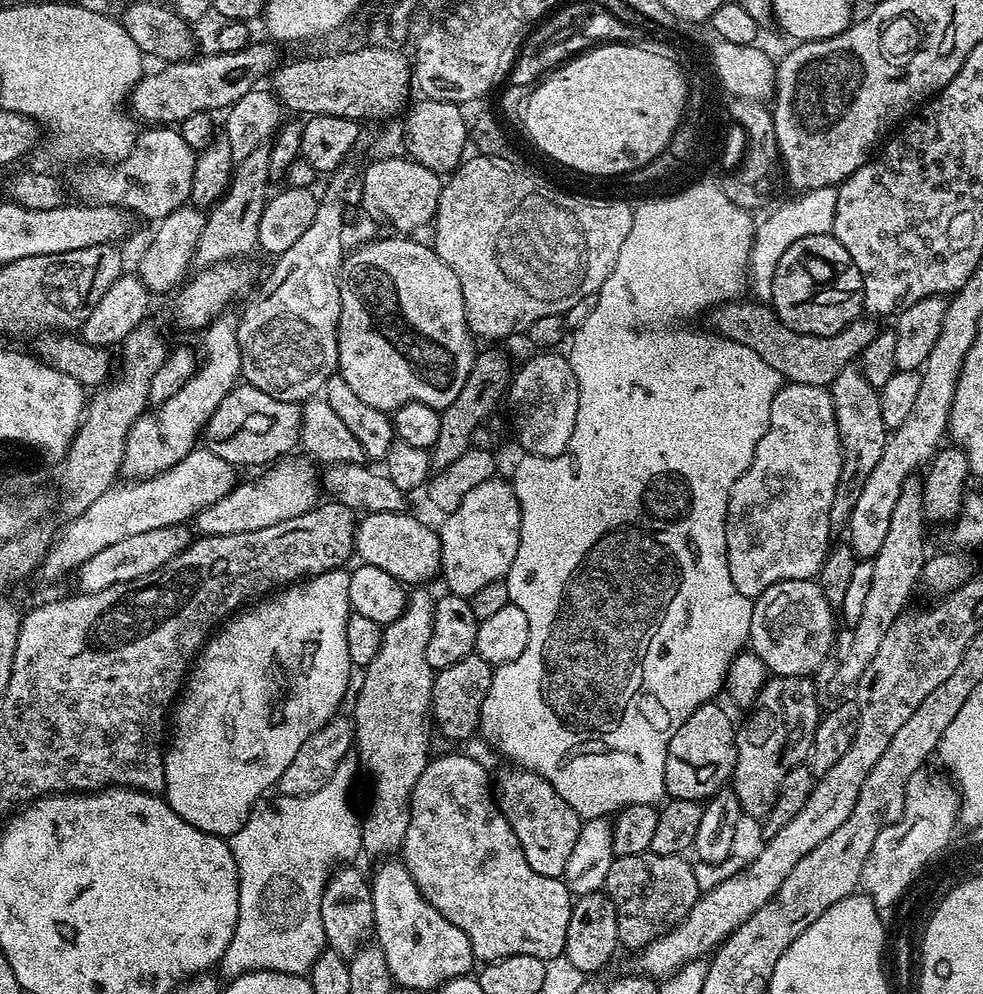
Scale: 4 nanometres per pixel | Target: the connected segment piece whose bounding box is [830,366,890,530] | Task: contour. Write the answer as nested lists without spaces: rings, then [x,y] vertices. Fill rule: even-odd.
[[[849,366],[842,370],[842,374],[834,378],[830,391],[842,446],[842,474],[838,474],[834,506],[830,506],[830,522],[833,529],[840,530],[847,525],[854,510],[854,502],[858,502],[858,494],[862,494],[862,486],[866,486],[866,478],[874,474],[874,466],[878,466],[878,458],[882,458],[882,450],[886,446],[890,430],[882,422],[879,391],[870,386],[870,382],[866,382],[859,367]]]

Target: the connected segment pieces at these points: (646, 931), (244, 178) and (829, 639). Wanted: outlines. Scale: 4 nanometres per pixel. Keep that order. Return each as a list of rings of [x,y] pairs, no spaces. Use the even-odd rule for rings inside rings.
[[[651,850],[642,854],[617,856],[613,859],[603,889],[614,902],[618,918],[619,945],[623,949],[626,947],[633,952],[639,951],[658,936],[664,935],[669,929],[680,924],[697,903],[702,890],[698,886],[695,867],[684,859],[686,858],[683,855],[660,855]]]
[[[258,147],[246,154],[246,158],[238,161],[223,196],[212,204],[204,217],[202,234],[198,234],[194,257],[197,269],[209,268],[212,264],[220,264],[224,260],[245,257],[246,252],[259,245],[258,222],[262,222],[262,210],[270,199],[268,183],[271,178],[267,147]]]
[[[815,579],[778,582],[762,590],[762,594],[753,599],[748,644],[754,655],[762,658],[765,668],[772,676],[811,677],[812,672],[818,671],[823,666],[824,659],[832,652],[832,643],[836,640],[836,620],[838,624],[834,605],[826,598]]]

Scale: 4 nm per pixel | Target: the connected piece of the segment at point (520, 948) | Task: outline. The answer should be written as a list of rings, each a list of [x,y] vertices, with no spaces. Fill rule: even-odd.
[[[440,756],[429,759],[426,770],[422,770],[422,776],[414,782],[414,790],[410,798],[410,826],[406,826],[406,838],[402,849],[402,862],[410,874],[412,881],[418,886],[418,890],[446,918],[446,922],[454,922],[466,938],[472,943],[472,955],[477,961],[487,962],[489,960],[501,960],[514,954],[530,954],[534,958],[545,962],[552,962],[552,959],[563,957],[566,946],[566,926],[570,926],[570,914],[574,897],[564,885],[563,879],[555,876],[543,876],[534,870],[530,870],[530,862],[526,862],[526,854],[522,854],[522,846],[518,846],[518,834],[506,822],[502,810],[496,805],[493,789],[490,787],[490,772],[483,768],[472,756]]]

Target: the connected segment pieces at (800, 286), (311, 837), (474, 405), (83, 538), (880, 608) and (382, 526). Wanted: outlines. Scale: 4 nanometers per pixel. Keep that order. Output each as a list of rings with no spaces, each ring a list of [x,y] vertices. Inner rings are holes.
[[[810,234],[810,238],[798,238],[778,262],[770,306],[790,330],[815,336],[838,334],[850,322],[861,319],[864,312],[862,274],[835,236]]]
[[[349,754],[342,762],[338,762],[338,770],[334,770],[334,778],[322,786],[322,790],[314,790],[314,794],[305,796],[282,796],[279,794],[269,795],[267,798],[257,800],[246,822],[234,835],[227,837],[228,845],[234,858],[234,866],[238,870],[238,926],[234,930],[234,938],[230,938],[230,946],[226,946],[226,954],[220,959],[218,972],[221,977],[235,978],[247,972],[281,972],[291,976],[304,976],[312,969],[314,961],[325,951],[326,941],[322,930],[322,894],[329,876],[337,866],[345,862],[352,862],[357,855],[361,855],[360,825],[361,817],[354,809],[348,808],[348,791],[352,788],[352,779],[358,776],[358,760],[355,755]]]
[[[475,353],[472,369],[470,374],[466,374],[466,382],[462,382],[462,390],[458,390],[458,398],[454,398],[454,402],[450,402],[450,406],[440,412],[438,439],[430,449],[433,469],[445,468],[450,462],[462,458],[462,454],[466,454],[473,447],[474,437],[485,423],[484,419],[495,410],[499,400],[501,403],[505,399],[513,375],[513,365],[508,365],[498,353]]]
[[[193,448],[182,462],[170,466],[168,470],[157,476],[132,478],[123,484],[117,483],[102,498],[97,498],[78,518],[67,521],[59,529],[53,539],[50,550],[44,556],[38,572],[48,580],[56,580],[66,572],[79,569],[98,550],[106,550],[106,546],[114,546],[114,542],[122,542],[122,538],[130,538],[133,534],[146,534],[146,530],[171,528],[191,521],[196,513],[206,506],[214,506],[220,498],[226,498],[238,483],[237,469],[228,464],[218,454],[208,448]]]
[[[910,478],[904,484],[902,494],[898,498],[898,506],[894,506],[894,518],[890,518],[890,530],[882,541],[882,550],[871,557],[874,566],[874,582],[870,582],[870,590],[858,622],[851,625],[852,641],[844,648],[840,661],[836,664],[836,680],[840,684],[855,685],[856,679],[874,658],[878,646],[882,646],[882,638],[886,638],[886,630],[894,626],[894,622],[909,607],[908,599],[912,591],[921,583],[921,572],[926,559],[924,552],[924,524],[926,513],[922,506],[924,485]]]
[[[411,511],[402,512],[370,512],[359,517],[356,526],[356,546],[354,549],[357,557],[365,564],[378,566],[378,570],[386,570],[394,578],[398,578],[405,586],[424,586],[441,575],[440,570],[440,533],[435,527],[423,524],[416,516],[411,516]]]

